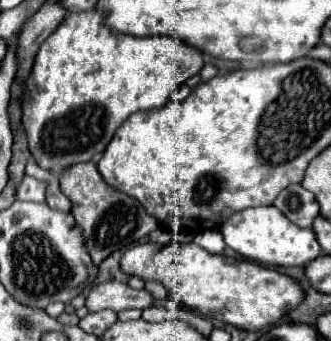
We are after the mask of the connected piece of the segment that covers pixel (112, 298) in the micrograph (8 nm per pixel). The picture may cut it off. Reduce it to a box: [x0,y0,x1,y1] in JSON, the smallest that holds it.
[86,281,152,311]

